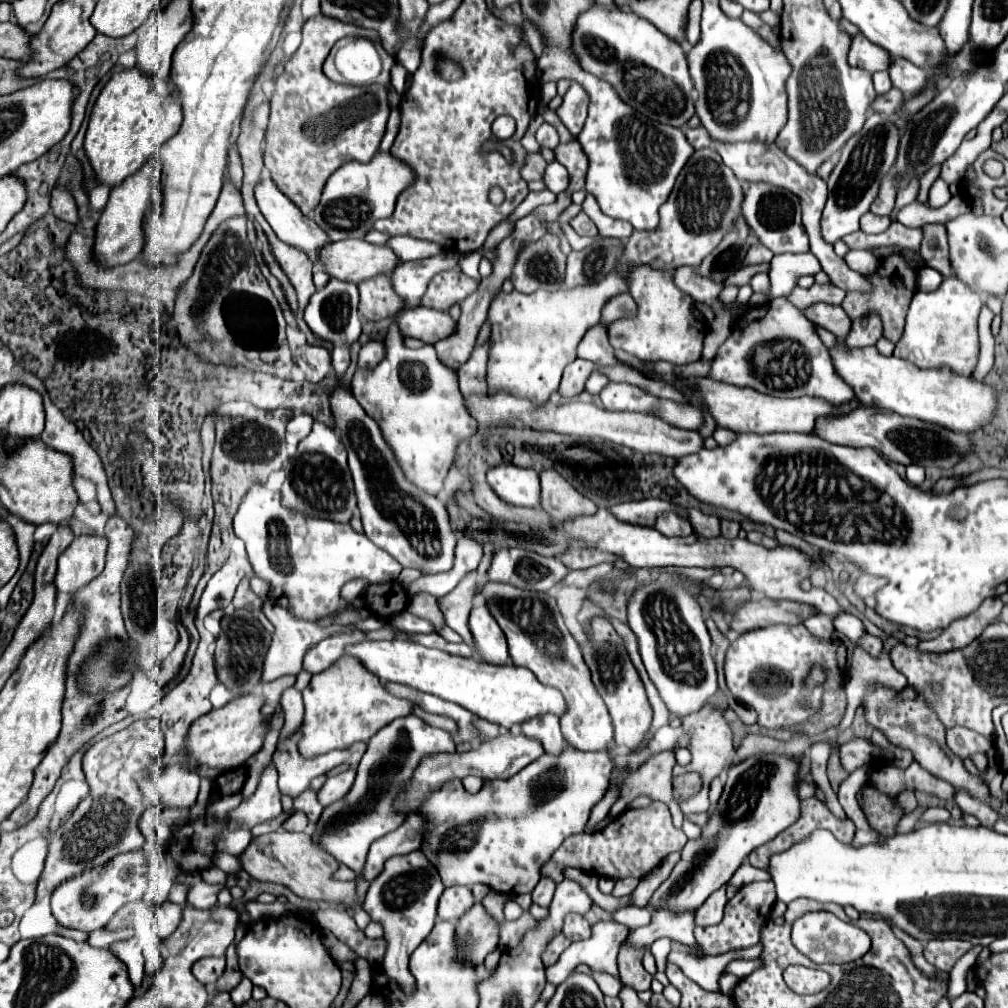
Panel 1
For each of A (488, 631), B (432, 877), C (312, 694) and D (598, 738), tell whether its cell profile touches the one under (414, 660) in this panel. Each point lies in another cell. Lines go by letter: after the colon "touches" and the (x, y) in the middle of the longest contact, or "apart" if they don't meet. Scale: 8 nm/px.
A: touches (490, 663)
B: apart
C: touches (364, 666)
D: touches (543, 684)

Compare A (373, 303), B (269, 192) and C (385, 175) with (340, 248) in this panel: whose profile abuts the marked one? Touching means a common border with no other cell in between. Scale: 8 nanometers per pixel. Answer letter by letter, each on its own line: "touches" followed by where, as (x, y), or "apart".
A: touches (374, 276)
B: touches (322, 248)
C: touches (347, 239)

